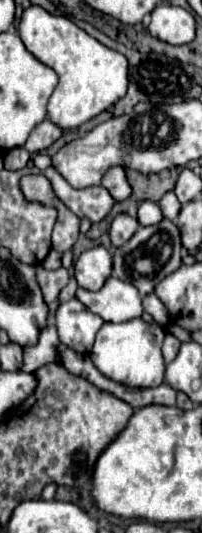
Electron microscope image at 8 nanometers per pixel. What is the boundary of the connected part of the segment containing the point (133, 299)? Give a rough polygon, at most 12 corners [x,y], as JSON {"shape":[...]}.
{"shape":[[113,276],[99,292],[81,300],[105,322],[143,314],[137,288]]}

